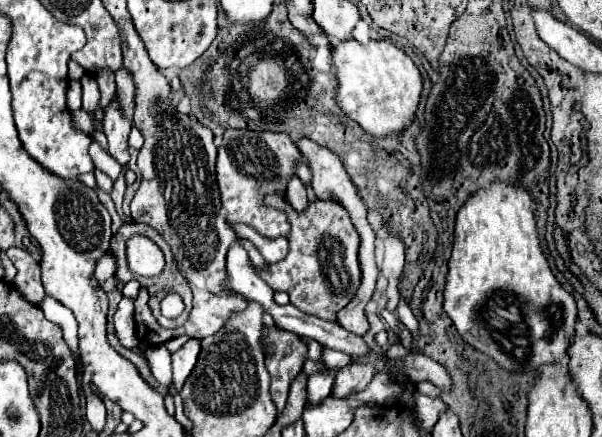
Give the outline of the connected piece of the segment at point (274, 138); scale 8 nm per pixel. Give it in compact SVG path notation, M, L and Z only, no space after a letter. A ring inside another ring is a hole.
M228 129L224 133L224 143L218 149L218 163L216 163L222 207L228 211L226 219L230 223L246 223L268 239L286 237L290 233L288 215L280 209L264 205L262 201L266 195L286 197L286 185L296 175L294 169L300 161L302 155L296 143L286 133Z

